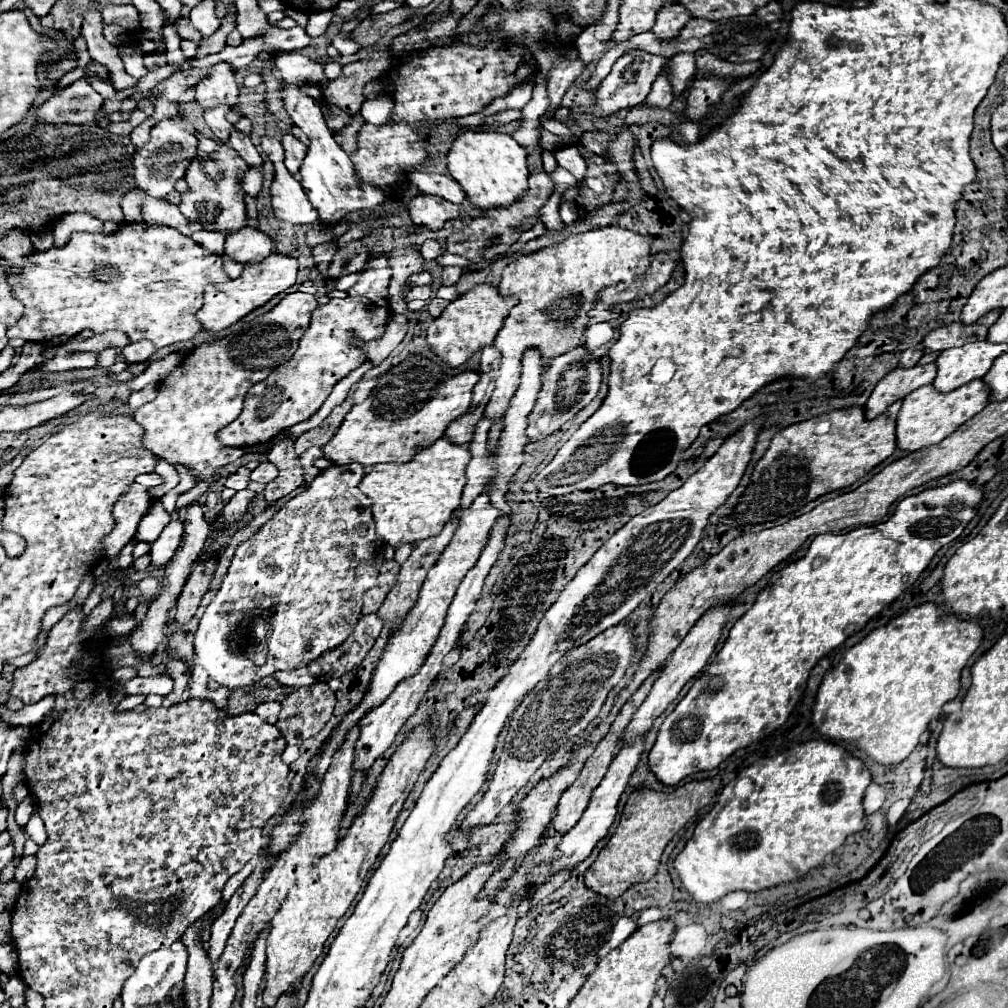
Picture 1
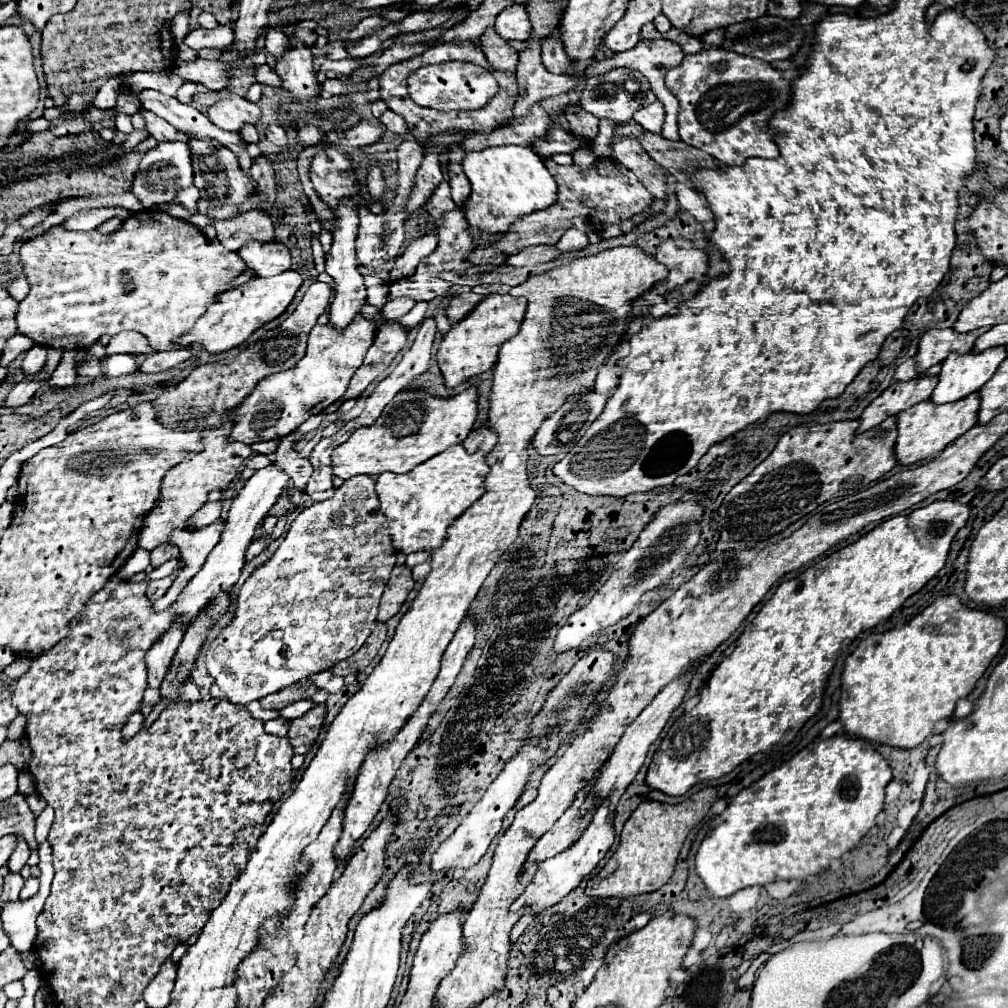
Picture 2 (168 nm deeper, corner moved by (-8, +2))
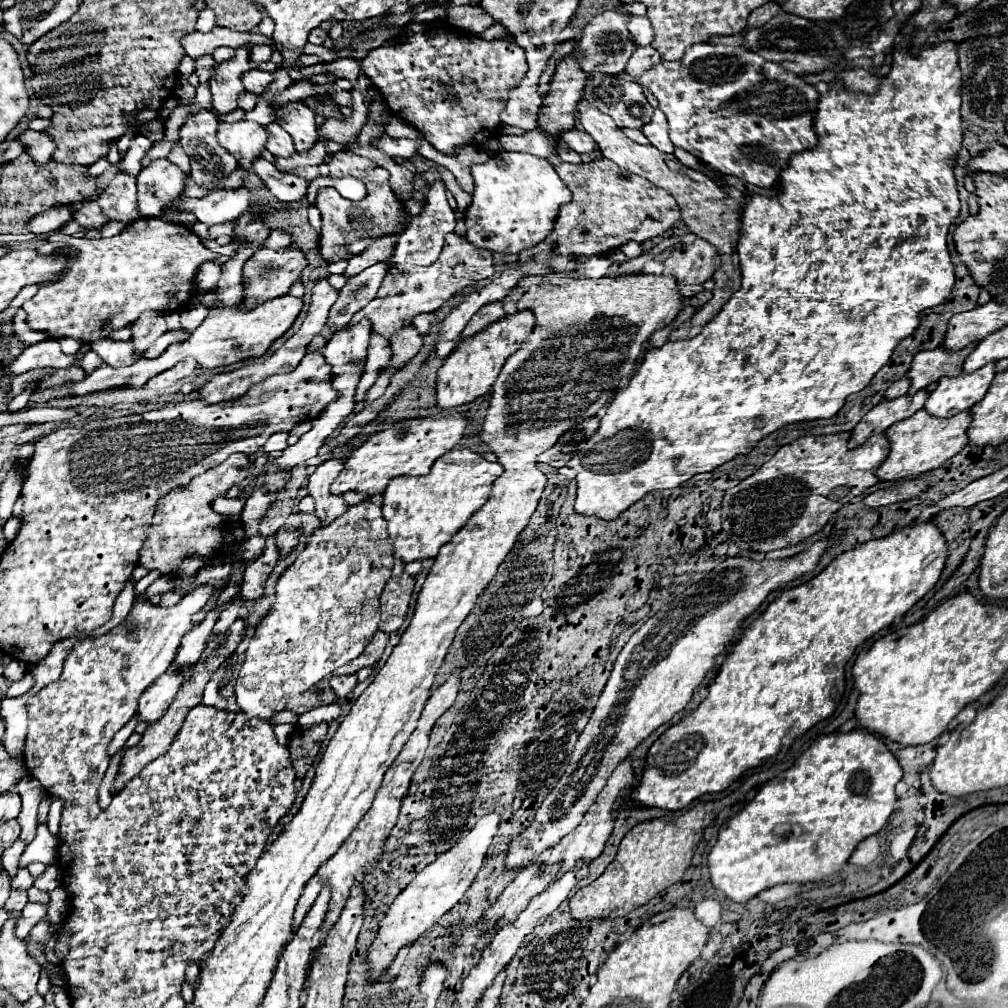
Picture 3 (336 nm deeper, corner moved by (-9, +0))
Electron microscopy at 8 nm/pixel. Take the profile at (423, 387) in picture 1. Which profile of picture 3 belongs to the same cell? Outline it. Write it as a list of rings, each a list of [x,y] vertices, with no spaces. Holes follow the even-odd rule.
[[[462,412],[448,414],[446,418],[408,418],[396,420],[386,430],[372,434],[362,446],[352,450],[342,472],[332,484],[332,494],[358,490],[368,496],[382,494],[388,480],[394,476],[424,476],[436,458],[452,450],[464,436],[468,422]]]

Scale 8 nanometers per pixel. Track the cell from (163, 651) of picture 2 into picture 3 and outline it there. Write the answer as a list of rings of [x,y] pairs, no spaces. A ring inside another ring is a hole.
[[[174,668],[162,674],[156,682],[152,682],[140,696],[140,706],[138,706],[138,716],[144,722],[156,722],[160,714],[168,708],[168,702],[176,696],[176,690],[180,688],[180,682],[184,680],[184,670]]]

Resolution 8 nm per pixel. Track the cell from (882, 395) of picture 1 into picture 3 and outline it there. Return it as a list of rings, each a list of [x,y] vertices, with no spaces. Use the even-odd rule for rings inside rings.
[[[926,388],[918,390],[914,396],[904,394],[894,400],[882,400],[876,404],[852,430],[850,438],[850,448],[856,444],[864,444],[872,434],[882,434],[886,432],[894,422],[900,422],[912,414],[916,414],[920,408],[924,408],[924,402],[928,400],[930,392]]]

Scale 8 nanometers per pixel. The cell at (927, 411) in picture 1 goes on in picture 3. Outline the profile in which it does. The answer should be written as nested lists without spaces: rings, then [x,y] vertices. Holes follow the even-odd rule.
[[[918,410],[914,416],[892,424],[886,430],[890,436],[890,456],[884,460],[882,468],[878,470],[880,480],[898,480],[898,478],[912,478],[922,472],[934,470],[942,466],[948,458],[958,454],[968,444],[968,426],[972,422],[972,412],[962,410],[952,418],[938,418],[928,414],[926,410]]]

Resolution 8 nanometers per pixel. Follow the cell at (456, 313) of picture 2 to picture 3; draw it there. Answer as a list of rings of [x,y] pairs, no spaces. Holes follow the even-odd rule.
[[[500,302],[484,304],[484,306],[470,318],[470,322],[466,324],[466,328],[462,330],[460,336],[466,338],[466,336],[470,336],[470,334],[476,334],[476,332],[480,332],[484,326],[488,326],[490,322],[500,320],[502,316],[506,316],[506,312],[502,310],[502,304],[500,304]]]

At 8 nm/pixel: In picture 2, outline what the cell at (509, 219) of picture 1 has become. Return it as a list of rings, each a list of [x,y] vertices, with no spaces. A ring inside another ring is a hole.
[[[551,158],[547,160],[547,164],[551,164],[551,174],[557,180],[561,191],[557,204],[523,216],[513,224],[513,228],[507,234],[503,234],[495,248],[509,256],[533,244],[557,244],[563,232],[569,228],[577,228],[581,232],[599,232],[603,224],[619,224],[623,220],[633,218],[635,214],[641,214],[655,200],[653,194],[645,190],[643,184],[639,184],[637,176],[631,170],[623,168],[619,162],[613,162],[611,158],[599,158],[587,168],[579,168],[575,164],[559,166]]]

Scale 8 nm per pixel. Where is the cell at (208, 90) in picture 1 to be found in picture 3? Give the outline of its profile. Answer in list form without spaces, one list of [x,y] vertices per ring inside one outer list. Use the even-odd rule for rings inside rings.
[[[240,120],[240,122],[222,122],[218,124],[218,140],[220,144],[232,152],[240,166],[250,168],[250,162],[260,156],[264,144],[266,144],[268,132],[264,126]]]

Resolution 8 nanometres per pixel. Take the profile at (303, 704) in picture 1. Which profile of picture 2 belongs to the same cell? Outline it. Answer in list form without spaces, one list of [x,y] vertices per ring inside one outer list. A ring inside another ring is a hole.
[[[319,704],[313,710],[309,710],[305,716],[291,720],[287,738],[289,738],[289,744],[293,746],[295,754],[307,754],[311,750],[311,746],[315,744],[315,738],[319,736],[325,714],[327,714],[325,706]]]

